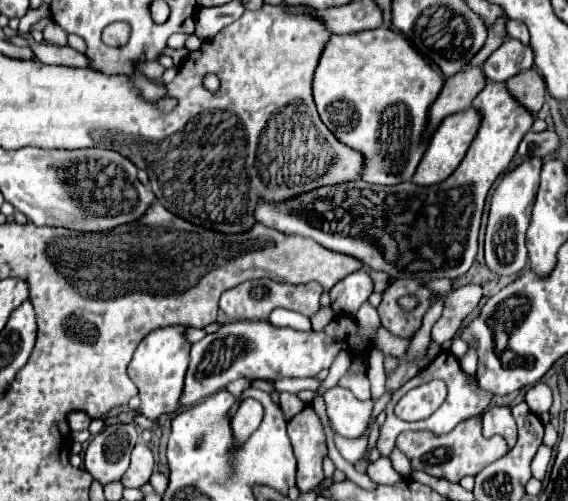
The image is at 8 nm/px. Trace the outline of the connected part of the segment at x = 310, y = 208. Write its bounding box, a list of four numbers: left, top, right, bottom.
[254,82,534,280]

